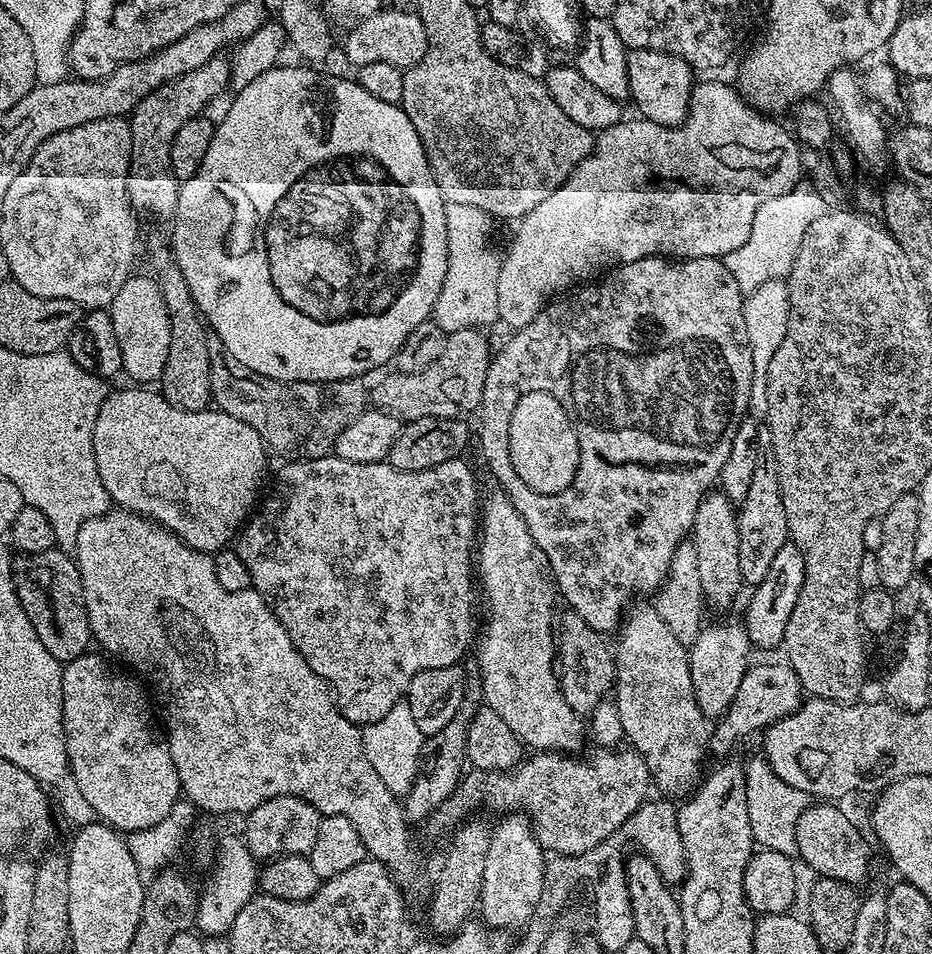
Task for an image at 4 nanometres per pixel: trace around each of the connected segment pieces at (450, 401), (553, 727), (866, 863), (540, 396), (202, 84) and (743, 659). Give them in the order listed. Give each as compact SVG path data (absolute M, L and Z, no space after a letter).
M464 327L457 332L449 332L444 337L444 345L442 346L442 354L438 354L438 358L434 358L434 362L430 362L430 366L426 366L417 372L397 372L389 371L389 376L384 376L376 385L370 388L370 404L373 408L379 408L382 412L388 412L401 422L417 420L418 418L457 418L467 417L467 412L475 413L480 407L480 399L482 398L482 390L486 386L486 370L488 369L488 361L490 359L490 348L488 352L488 340L483 336L485 334L479 327Z
M492 490L492 493L488 496L488 501L483 501L482 504L482 513L479 515L478 518L478 584L484 587L484 604L488 607L488 621L484 624L484 633L479 633L478 642L480 638L480 669L478 669L478 675L480 678L480 690L482 693L482 700L483 703L488 707L490 710L494 710L494 714L498 714L498 718L502 718L502 722L506 722L506 726L510 726L510 730L513 734L516 735L517 740L520 741L521 745L527 746L528 744L532 747L532 750L543 750L545 752L558 752L561 754L572 754L575 753L577 750L575 748L580 748L584 744L584 738L586 742L586 728L585 725L582 723L580 725L581 717L575 712L574 710L570 710L570 706L566 706L566 698L562 698L562 690L560 689L560 677L557 672L558 668L558 657L556 654L556 636L554 635L554 621L557 619L558 616L558 608L555 608L556 600L558 604L558 589L550 575L550 569L548 567L548 559L546 558L546 554L542 554L542 550L538 546L538 542L534 542L534 538L530 538L530 530L526 530L526 524L522 522L522 516L518 514L518 510L514 506L512 502L510 502L510 498L507 496L505 492L501 492L499 490Z
M812 802L806 810L802 810L802 818L798 818L796 841L798 842L799 859L804 859L820 878L834 878L853 886L860 883L872 872L872 848L866 837L860 833L860 828L840 808L835 808L832 802Z
M530 391L518 400L514 413L508 419L508 441L508 453L515 472L536 493L560 493L573 481L580 461L577 434L568 420L568 415L562 410L561 403L553 395L546 391Z
M218 55L210 58L206 66L198 66L198 70L182 74L182 78L174 78L174 82L158 86L146 94L142 102L138 102L130 114L132 161L128 167L128 201L137 213L149 212L165 221L175 217L180 184L170 166L170 145L174 142L174 134L178 134L182 122L201 115L215 96L222 95L224 87L229 87L231 78L231 63L223 55Z
M740 622L705 623L696 640L691 644L688 653L690 678L700 712L709 721L719 720L726 714L730 702L734 702L734 694L738 694L738 686L742 686L742 678L750 667L750 660L747 660L748 652L750 653L748 635L743 623Z

